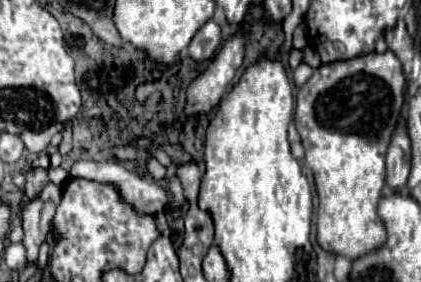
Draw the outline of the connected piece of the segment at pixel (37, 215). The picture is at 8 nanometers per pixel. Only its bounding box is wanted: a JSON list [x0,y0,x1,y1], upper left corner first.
[23,185,61,265]

